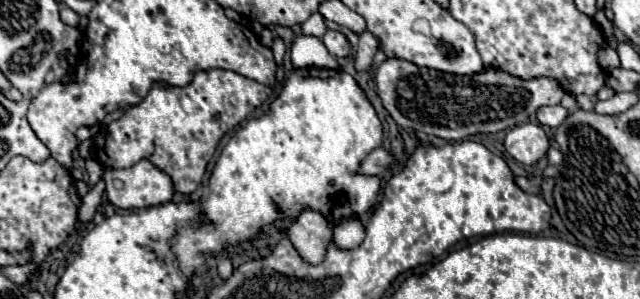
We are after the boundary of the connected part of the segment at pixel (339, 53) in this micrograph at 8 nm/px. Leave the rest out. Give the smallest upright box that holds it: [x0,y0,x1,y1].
[321,30,351,58]

